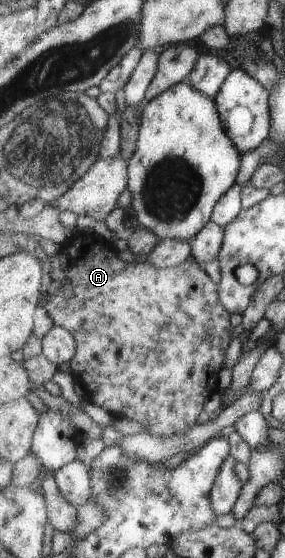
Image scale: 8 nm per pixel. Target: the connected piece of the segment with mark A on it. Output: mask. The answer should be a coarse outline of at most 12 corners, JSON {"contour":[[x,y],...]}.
{"contour":[[76,231],[45,310],[91,403],[198,424],[232,340],[191,256],[124,262]]}

